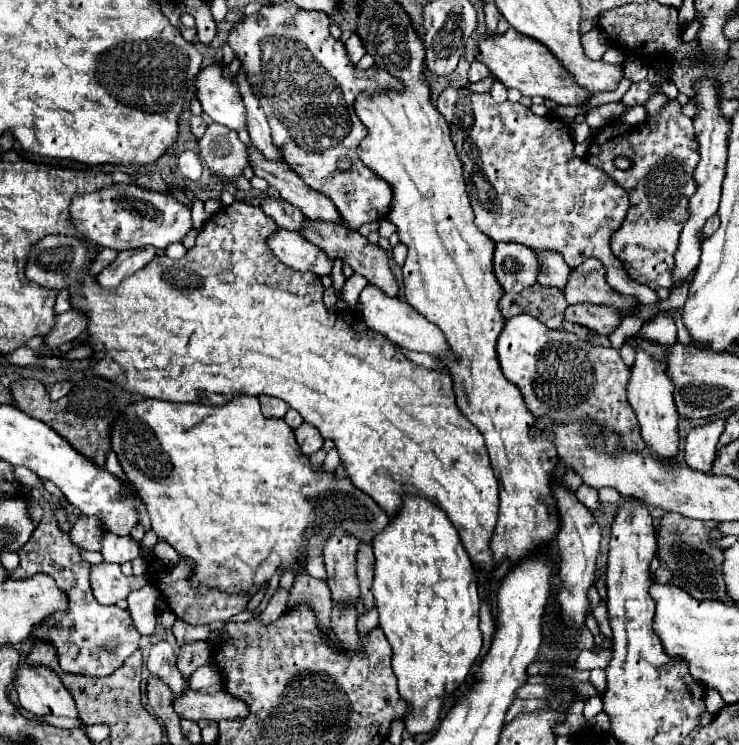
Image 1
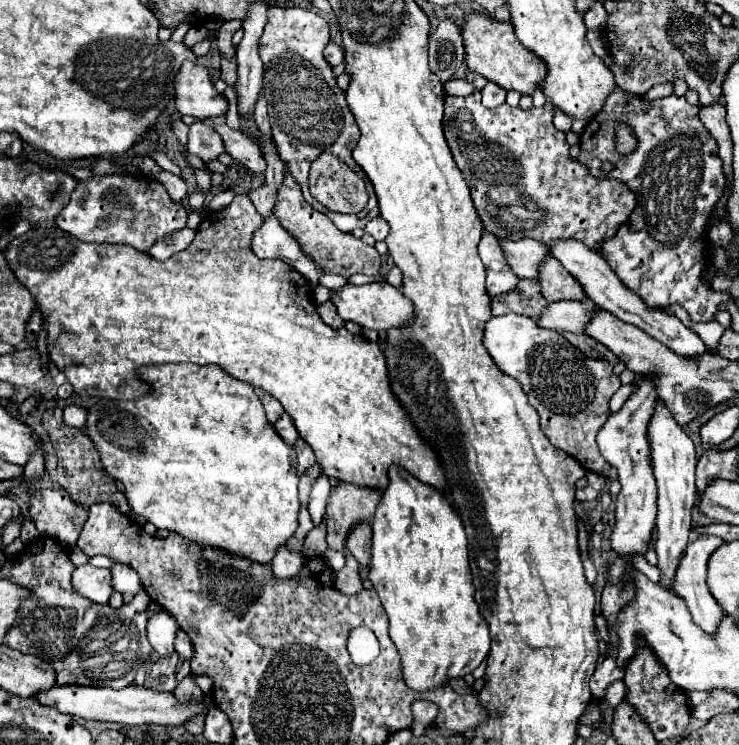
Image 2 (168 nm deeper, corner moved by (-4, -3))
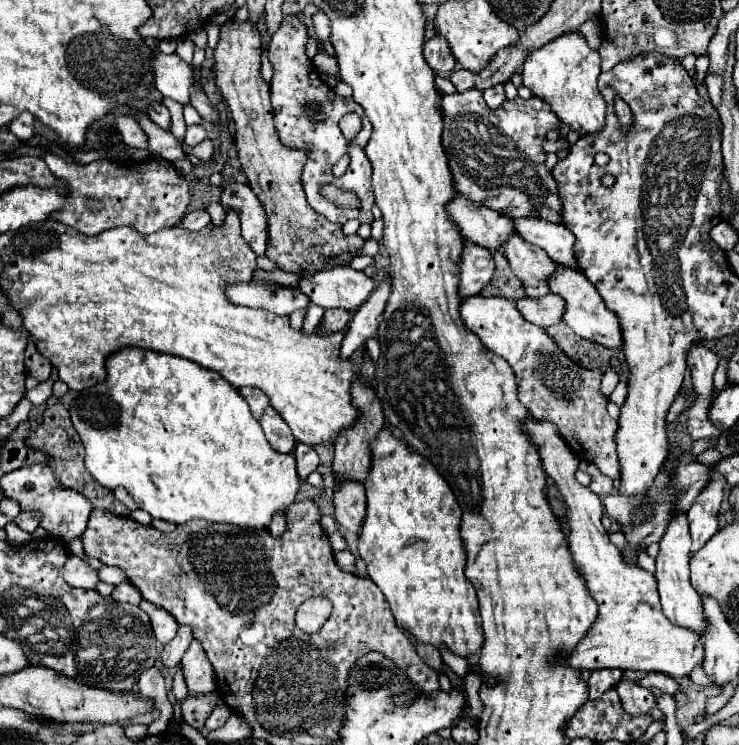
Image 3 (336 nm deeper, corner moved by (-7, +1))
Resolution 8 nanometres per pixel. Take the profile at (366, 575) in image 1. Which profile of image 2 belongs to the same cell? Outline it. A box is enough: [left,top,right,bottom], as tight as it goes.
[347,523,371,567]

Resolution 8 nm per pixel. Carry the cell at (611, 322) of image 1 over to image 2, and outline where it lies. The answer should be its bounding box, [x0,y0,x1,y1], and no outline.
[539,301,599,333]

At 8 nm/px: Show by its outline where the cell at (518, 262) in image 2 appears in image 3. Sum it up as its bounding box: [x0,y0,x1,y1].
[446,193,514,251]

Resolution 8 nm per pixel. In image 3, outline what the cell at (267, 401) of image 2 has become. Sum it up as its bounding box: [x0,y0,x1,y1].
[238,387,268,419]

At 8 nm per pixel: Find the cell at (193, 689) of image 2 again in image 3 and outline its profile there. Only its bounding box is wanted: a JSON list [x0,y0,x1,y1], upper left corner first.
[182,693,218,729]

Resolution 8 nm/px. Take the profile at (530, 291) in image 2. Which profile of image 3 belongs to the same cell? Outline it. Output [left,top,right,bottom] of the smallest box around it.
[482,251,524,299]

